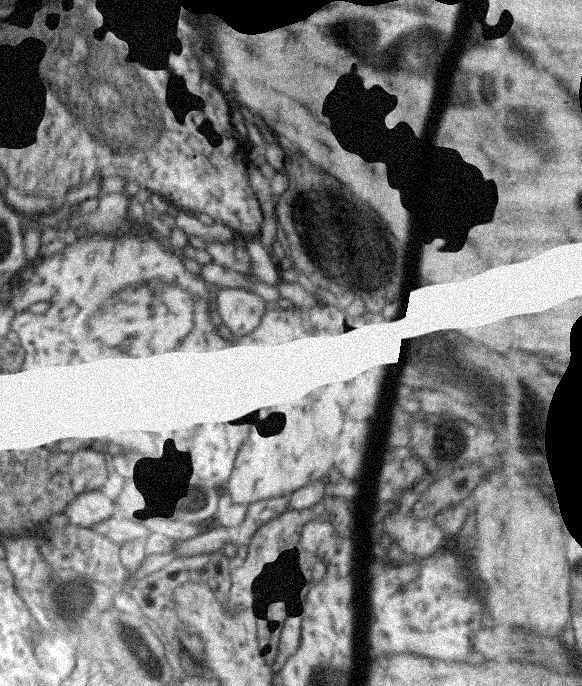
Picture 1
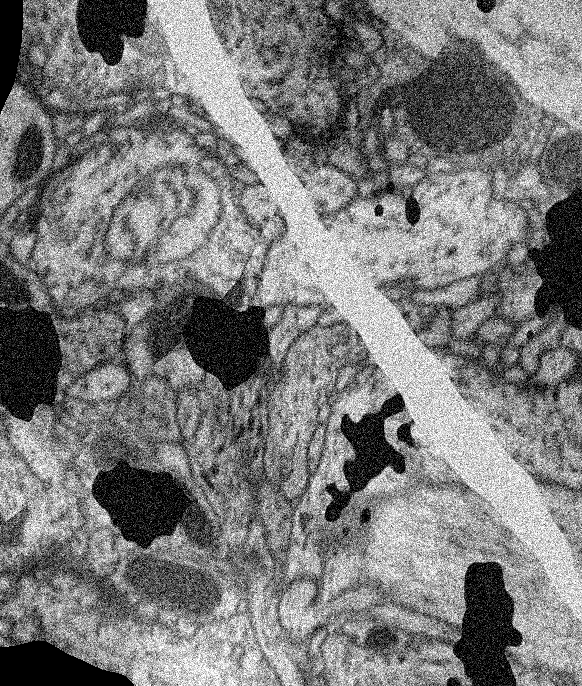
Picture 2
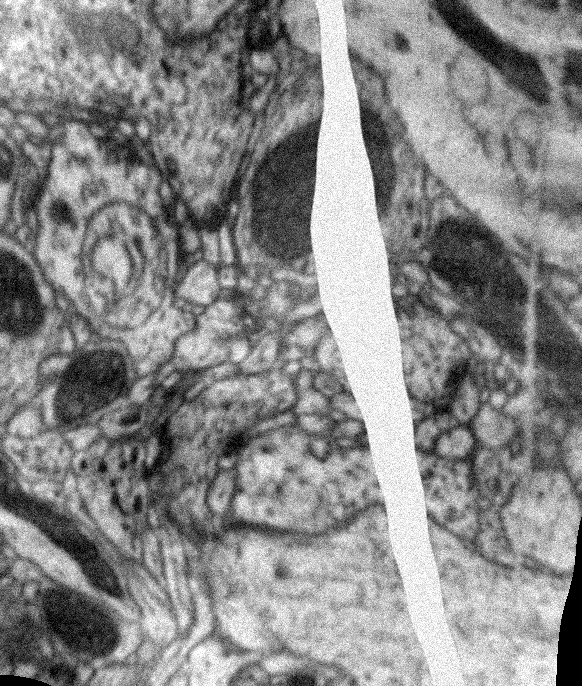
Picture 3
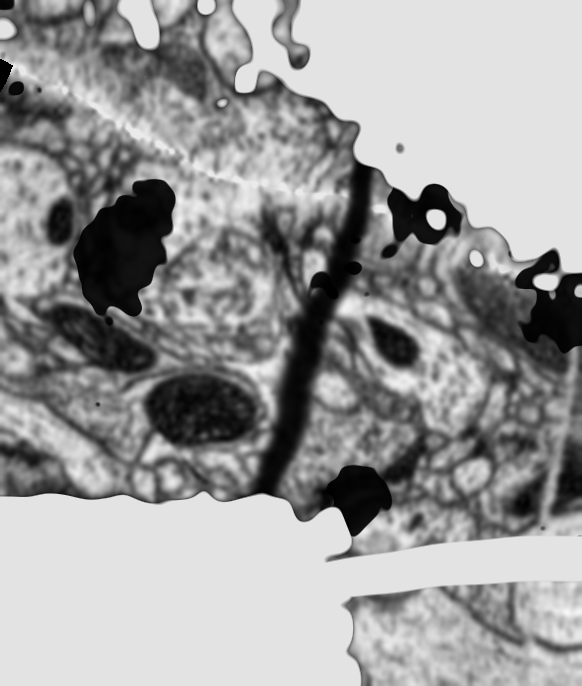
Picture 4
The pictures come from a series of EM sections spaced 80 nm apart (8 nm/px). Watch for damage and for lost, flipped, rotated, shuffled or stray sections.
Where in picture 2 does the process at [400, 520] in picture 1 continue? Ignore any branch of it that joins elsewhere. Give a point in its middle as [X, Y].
[560, 364]

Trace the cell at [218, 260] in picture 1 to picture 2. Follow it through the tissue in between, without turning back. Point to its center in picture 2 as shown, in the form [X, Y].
[292, 154]

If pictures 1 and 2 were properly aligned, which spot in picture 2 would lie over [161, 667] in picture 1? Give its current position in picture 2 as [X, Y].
[208, 527]

